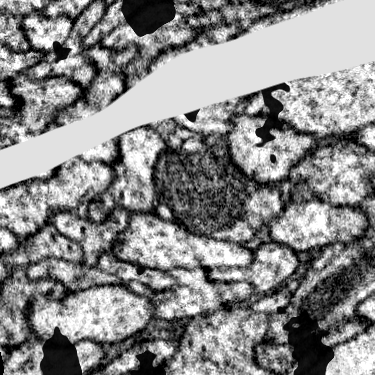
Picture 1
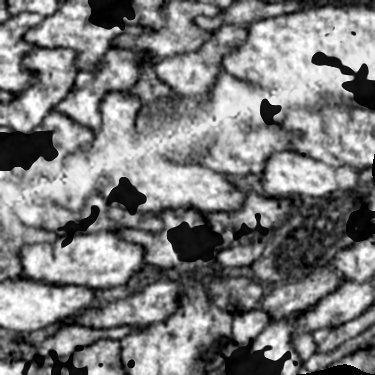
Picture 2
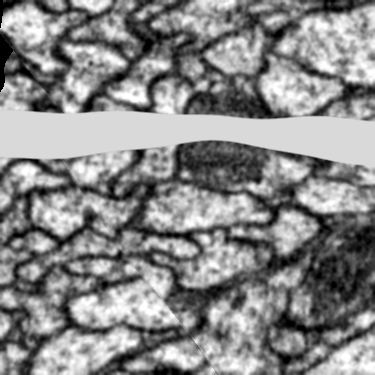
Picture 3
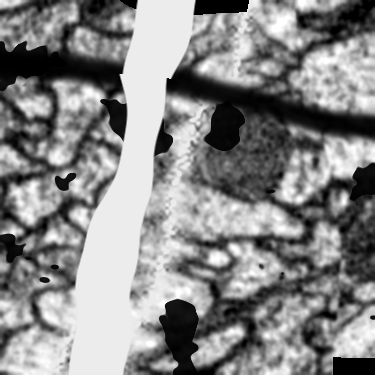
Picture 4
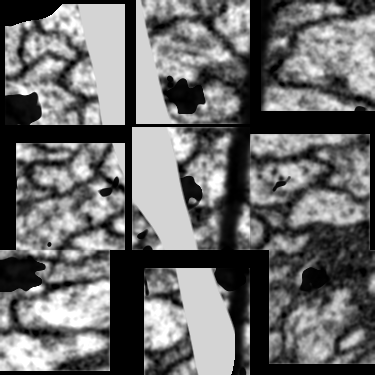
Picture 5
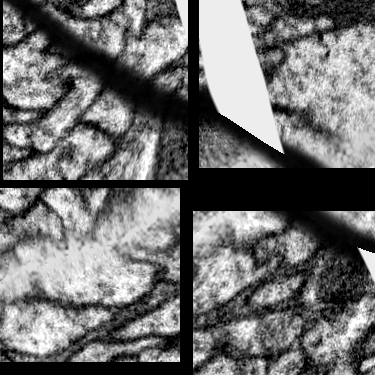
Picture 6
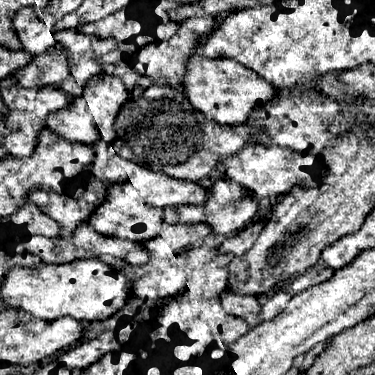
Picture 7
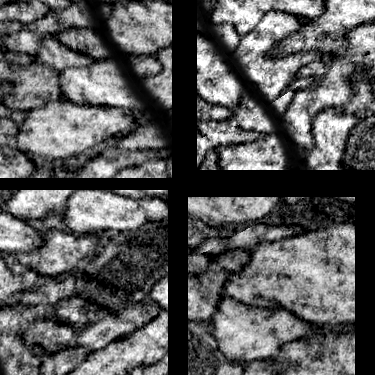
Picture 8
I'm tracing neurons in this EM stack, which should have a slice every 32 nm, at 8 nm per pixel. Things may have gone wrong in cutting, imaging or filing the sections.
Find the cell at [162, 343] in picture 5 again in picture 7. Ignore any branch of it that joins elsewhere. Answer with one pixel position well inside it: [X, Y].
[89, 290]

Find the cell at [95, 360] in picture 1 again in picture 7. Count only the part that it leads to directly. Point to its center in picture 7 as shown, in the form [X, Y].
[13, 337]

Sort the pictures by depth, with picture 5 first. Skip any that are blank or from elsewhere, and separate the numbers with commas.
5, 6, 2, 8, 4, 3, 1, 7

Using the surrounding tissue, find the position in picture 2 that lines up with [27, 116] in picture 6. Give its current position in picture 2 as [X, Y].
[9, 96]

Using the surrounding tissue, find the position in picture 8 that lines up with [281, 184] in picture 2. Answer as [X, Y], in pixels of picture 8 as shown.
[89, 221]

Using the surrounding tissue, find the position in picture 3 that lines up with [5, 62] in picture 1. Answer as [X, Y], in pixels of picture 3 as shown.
[44, 22]

